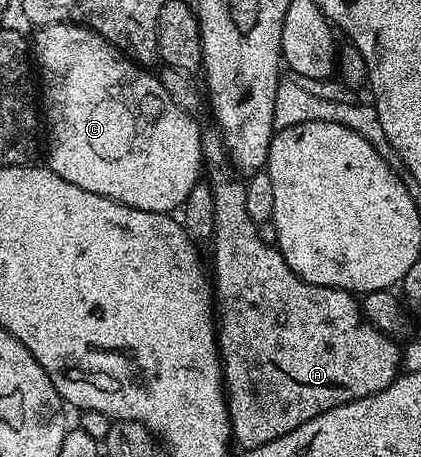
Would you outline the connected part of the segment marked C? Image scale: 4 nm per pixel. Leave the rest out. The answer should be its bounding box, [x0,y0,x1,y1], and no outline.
[32,24,204,214]

